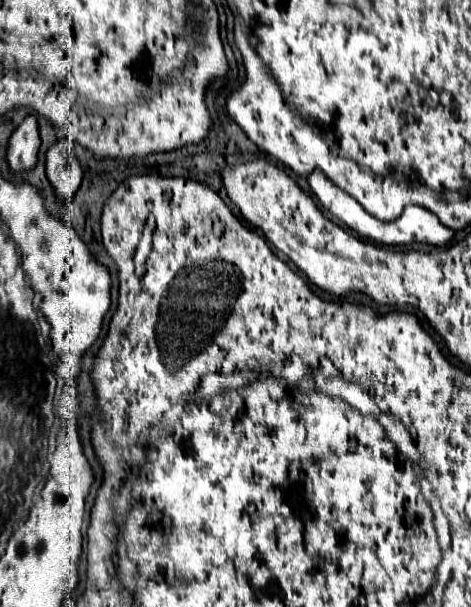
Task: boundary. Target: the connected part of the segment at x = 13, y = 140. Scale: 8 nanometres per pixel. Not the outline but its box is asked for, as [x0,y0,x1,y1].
[8,116,40,172]

